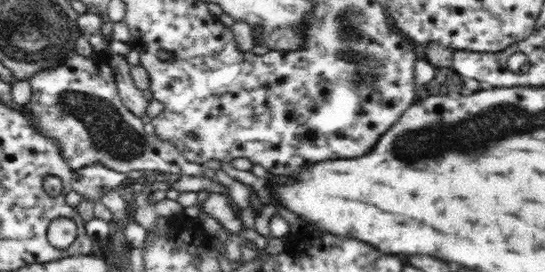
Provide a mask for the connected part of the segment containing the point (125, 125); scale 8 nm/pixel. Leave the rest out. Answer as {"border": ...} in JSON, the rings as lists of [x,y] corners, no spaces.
{"border":[[[74,50],[58,61],[59,66],[31,76],[31,99],[23,107],[34,116],[34,128],[39,134],[57,140],[69,169],[77,172],[99,162],[122,174],[140,171],[205,177],[204,166],[183,159],[173,144],[161,141],[156,134],[145,133],[141,118],[123,104],[103,52],[85,58]]]}

